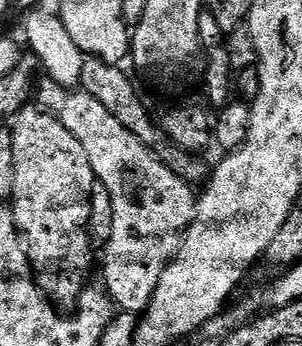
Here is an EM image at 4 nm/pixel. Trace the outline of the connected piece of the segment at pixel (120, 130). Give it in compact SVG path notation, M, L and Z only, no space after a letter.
M42 79L36 85L36 101L47 113L54 114L60 123L64 123L64 127L68 127L76 139L80 139L80 147L84 147L88 154L88 163L92 163L96 180L104 183L104 187L108 187L108 195L112 195L112 239L108 239L103 252L106 254L100 257L106 292L121 312L135 315L145 313L150 308L160 275L177 257L183 236L194 221L196 193L155 155L153 149L140 143L140 139L136 139L136 135L132 135L132 131L128 131L120 119L112 116L108 107L92 99L92 95L84 91L71 91L55 81Z

